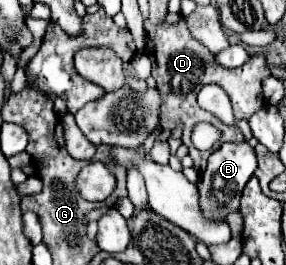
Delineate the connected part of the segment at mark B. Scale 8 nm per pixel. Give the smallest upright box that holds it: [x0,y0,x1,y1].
[196,142,256,222]

